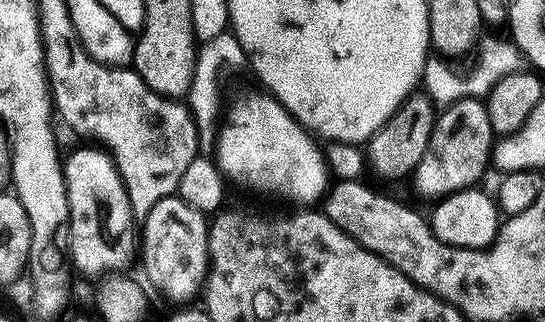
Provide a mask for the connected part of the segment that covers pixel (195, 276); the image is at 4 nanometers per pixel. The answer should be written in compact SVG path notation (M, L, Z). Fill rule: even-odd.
M178 195L166 196L161 202L157 202L157 206L153 206L149 210L149 214L143 221L141 221L141 256L143 252L143 272L147 275L146 283L156 288L161 295L167 300L189 300L191 302L195 295L200 295L201 289L204 287L207 273L209 271L209 257L207 255L207 229L209 227L209 220L204 213L198 212L193 206L189 206L184 200L180 200Z

